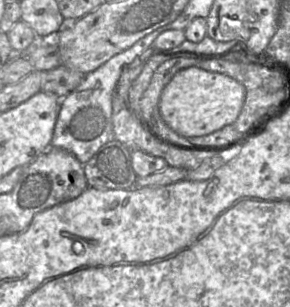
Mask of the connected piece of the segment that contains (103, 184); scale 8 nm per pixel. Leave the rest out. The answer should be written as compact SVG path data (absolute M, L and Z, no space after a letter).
M117 140L103 145L84 165L89 187L120 189L136 186L137 175L131 161L131 149Z

